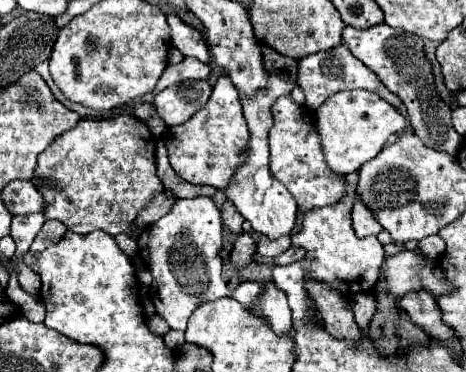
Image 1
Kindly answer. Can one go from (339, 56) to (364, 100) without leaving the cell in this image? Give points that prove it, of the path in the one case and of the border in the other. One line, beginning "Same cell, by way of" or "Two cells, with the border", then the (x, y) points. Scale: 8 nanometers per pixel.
Two cells, with the border (315, 112), (330, 95), (354, 89), (378, 92), (389, 104), (400, 108)

